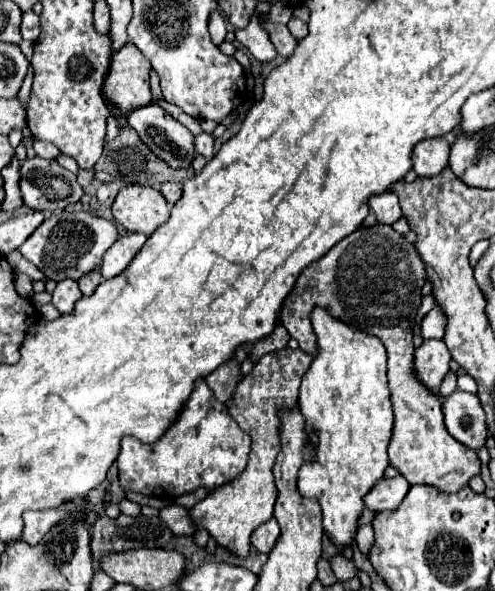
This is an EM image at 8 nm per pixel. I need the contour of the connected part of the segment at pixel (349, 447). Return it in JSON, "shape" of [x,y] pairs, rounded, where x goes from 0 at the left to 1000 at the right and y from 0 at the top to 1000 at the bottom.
{"shape":[[[638,519],[626,536],[634,563],[642,567],[646,597],[634,604],[630,621],[610,641],[602,685],[606,699],[614,702],[618,726],[642,736],[642,753],[634,760],[630,780],[610,783],[602,797],[602,831],[618,844],[642,844],[651,858],[655,902],[679,926],[695,929],[715,922],[723,878],[735,865],[731,841],[760,821],[760,814],[776,807],[776,797],[788,787],[784,750],[792,733],[792,682],[780,641],[780,591],[756,567],[739,567],[715,553],[687,547],[651,519]]]}

